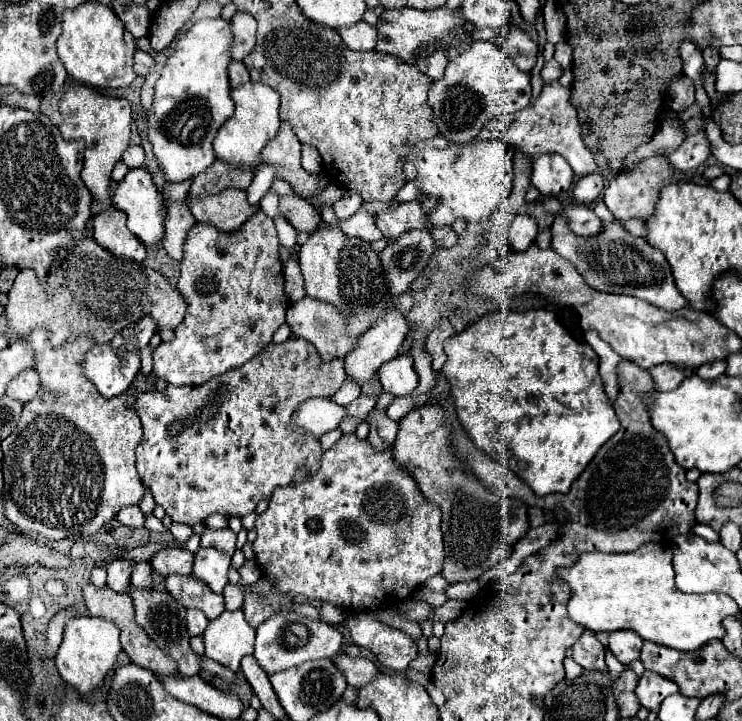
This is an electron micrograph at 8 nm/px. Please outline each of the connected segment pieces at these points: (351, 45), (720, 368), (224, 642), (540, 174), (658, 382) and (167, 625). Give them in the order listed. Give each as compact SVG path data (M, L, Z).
M357 22L349 28L339 28L339 36L349 50L373 50L377 42L375 26L369 26L365 22Z
M725 360L713 362L713 364L705 364L705 368L697 368L697 376L703 380L715 380L721 374L725 374Z
M241 610L223 612L219 618L209 622L203 632L205 656L237 672L241 658L253 652L255 630L247 624Z
M543 154L533 160L531 184L543 196L561 196L571 188L573 170L563 156Z
M661 364L661 366L653 366L649 368L653 386L657 392L667 392L677 388L677 384L685 378L685 372L681 368L673 368L669 364Z
M129 586L125 594L129 592L133 606L135 606L135 620L137 624L147 632L147 636L165 652L173 656L173 660L179 664L181 676L197 676L199 672L199 656L191 650L189 646L189 632L185 628L185 608L173 600L167 592L157 592L157 590L147 590L147 588L135 588Z

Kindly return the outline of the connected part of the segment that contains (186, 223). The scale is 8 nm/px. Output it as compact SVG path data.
M169 204L167 206L167 220L165 220L165 238L163 238L163 246L167 250L167 254L179 262L183 258L183 244L187 240L187 232L197 224L193 220L193 216L189 216L187 204Z

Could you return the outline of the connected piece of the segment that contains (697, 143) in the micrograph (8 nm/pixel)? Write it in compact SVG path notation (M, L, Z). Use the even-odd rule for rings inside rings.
M697 132L693 136L687 136L685 142L669 156L669 162L687 172L687 170L693 170L693 168L699 168L711 154L711 144L707 140L707 134L705 132Z

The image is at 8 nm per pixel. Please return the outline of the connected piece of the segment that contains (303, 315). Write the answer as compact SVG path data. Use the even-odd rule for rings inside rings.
M303 298L301 302L291 304L287 308L287 324L289 324L293 336L305 338L317 348L323 362L331 362L335 358L345 358L353 348L357 348L359 338L347 334L347 316L343 316L331 304L325 304L325 302L313 300L313 298Z

